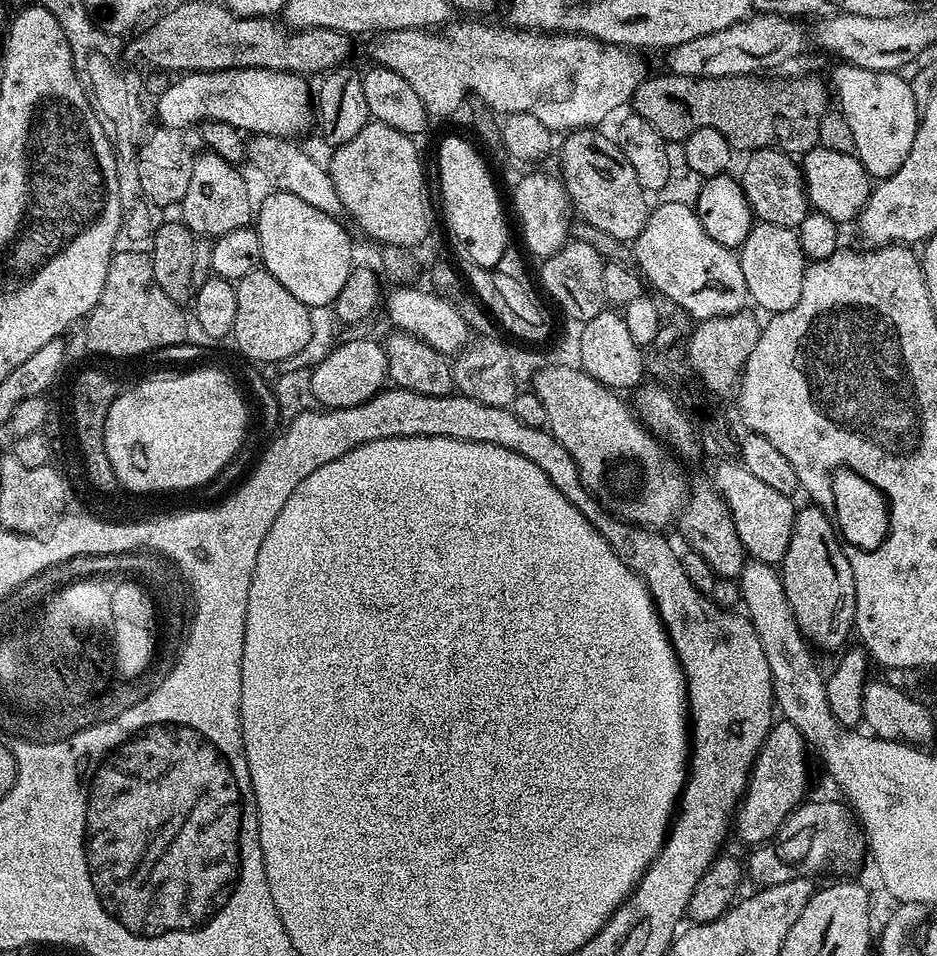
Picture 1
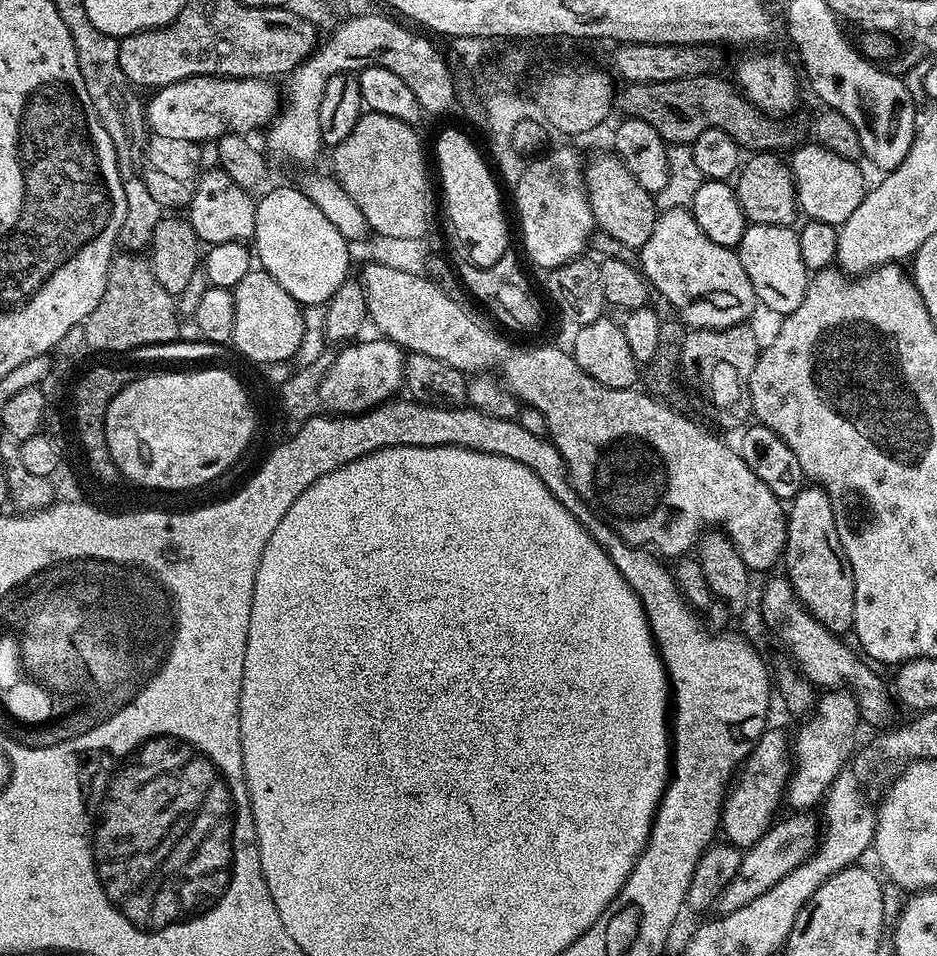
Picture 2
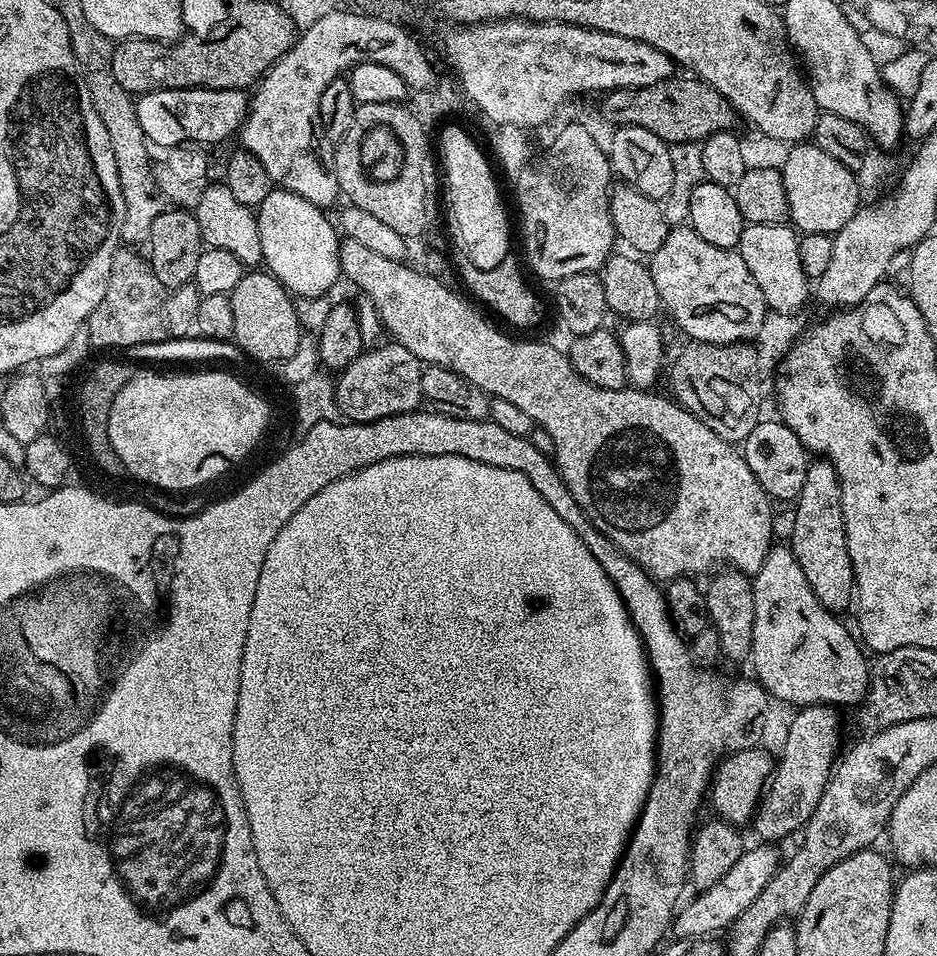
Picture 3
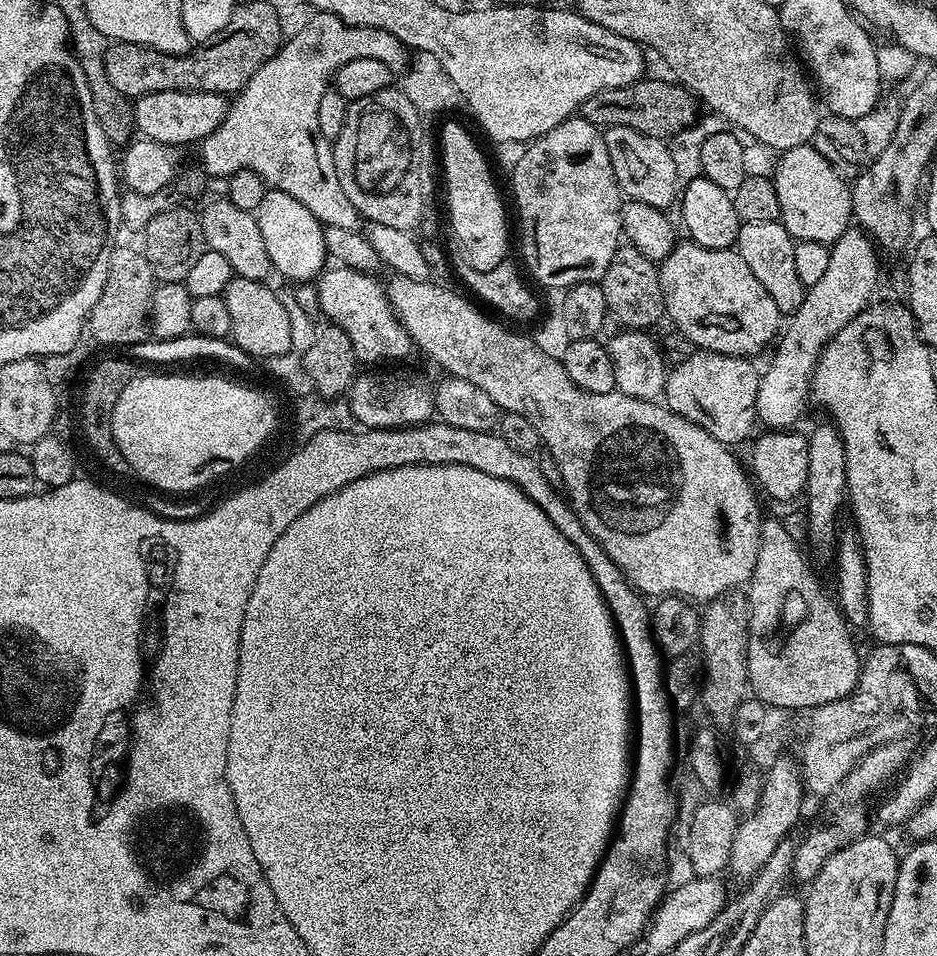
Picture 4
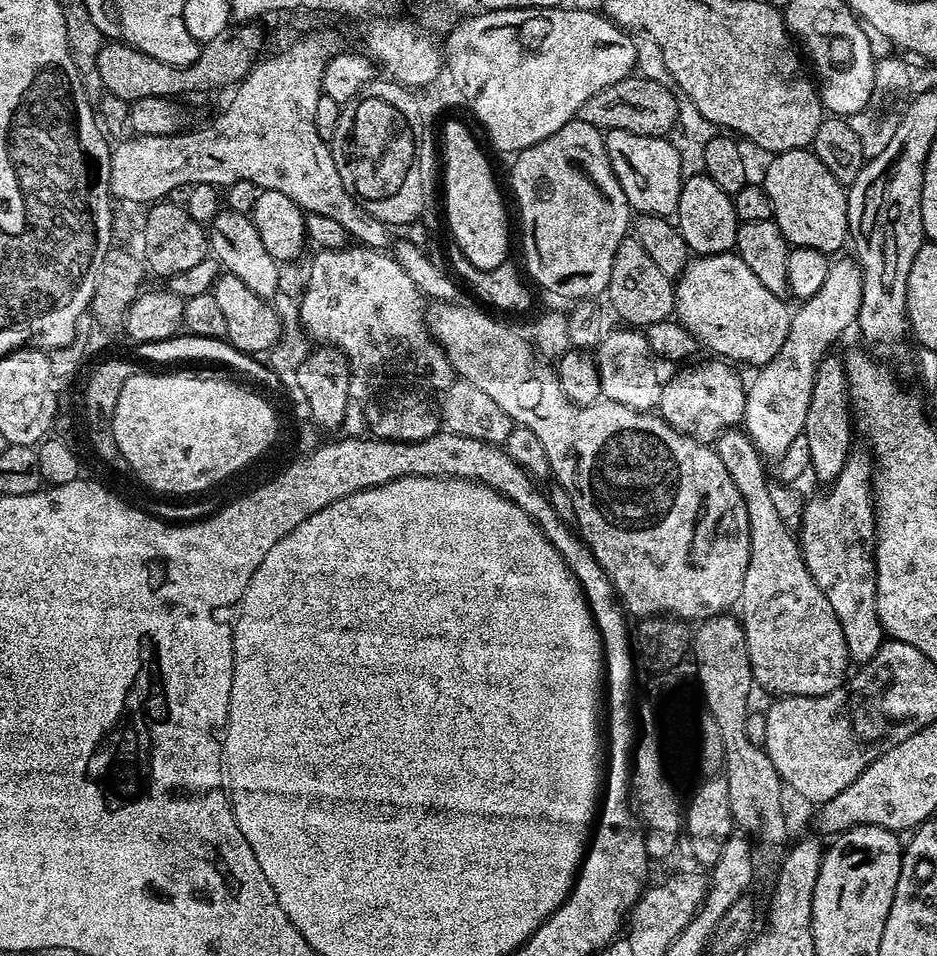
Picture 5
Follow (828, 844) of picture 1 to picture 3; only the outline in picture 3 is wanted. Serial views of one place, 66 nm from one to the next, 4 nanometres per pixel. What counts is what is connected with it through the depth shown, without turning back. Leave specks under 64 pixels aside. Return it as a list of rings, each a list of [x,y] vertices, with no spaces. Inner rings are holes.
[[[760,842],[757,845],[757,848],[749,847],[745,850],[738,858],[738,862],[734,862],[734,866],[730,866],[727,874],[723,878],[718,878],[718,882],[714,882],[714,886],[710,886],[705,892],[696,892],[688,905],[685,903],[677,911],[674,917],[674,932],[677,937],[715,937],[717,935],[715,932],[722,931],[721,933],[723,933],[725,930],[731,929],[732,925],[736,923],[736,919],[742,914],[742,910],[746,910],[746,906],[750,906],[750,902],[754,902],[754,898],[758,898],[758,894],[770,882],[776,869],[780,867],[782,855],[780,856],[779,850],[776,849],[779,847],[773,846],[771,843]]]

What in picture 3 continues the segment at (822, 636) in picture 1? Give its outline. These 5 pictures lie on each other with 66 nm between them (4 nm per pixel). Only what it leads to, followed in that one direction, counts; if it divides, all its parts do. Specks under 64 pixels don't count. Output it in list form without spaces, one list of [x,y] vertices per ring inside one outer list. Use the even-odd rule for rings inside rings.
[[[816,458],[809,463],[806,470],[806,482],[802,482],[800,495],[794,501],[796,513],[792,516],[792,541],[790,547],[798,566],[802,568],[802,574],[806,576],[806,582],[810,590],[822,602],[822,606],[830,612],[844,614],[849,611],[854,600],[854,581],[852,578],[852,563],[846,546],[846,529],[842,518],[842,490],[838,482],[838,474],[834,466],[826,458]]]

